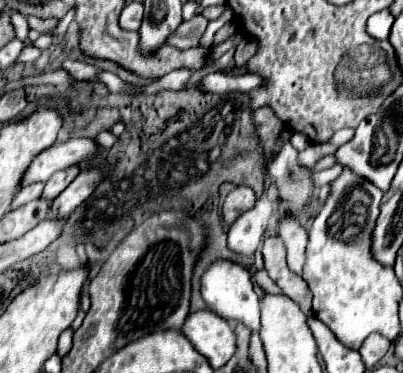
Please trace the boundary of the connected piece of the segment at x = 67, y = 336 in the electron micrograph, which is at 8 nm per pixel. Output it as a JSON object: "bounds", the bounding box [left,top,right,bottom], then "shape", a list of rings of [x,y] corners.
{"bounds":[58,327,74,357],"shape":[[[68,327],[62,335],[60,335],[60,341],[58,341],[58,353],[60,357],[64,357],[68,353],[68,349],[72,347],[72,335],[74,335],[74,329]]]}

